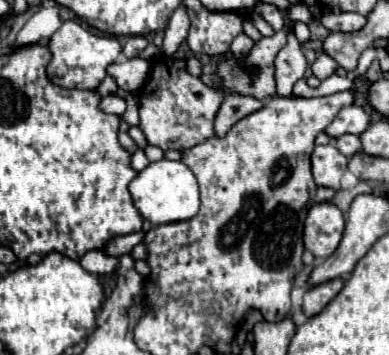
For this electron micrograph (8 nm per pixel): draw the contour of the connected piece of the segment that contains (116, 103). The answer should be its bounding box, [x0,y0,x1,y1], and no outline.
[100,95,126,117]

